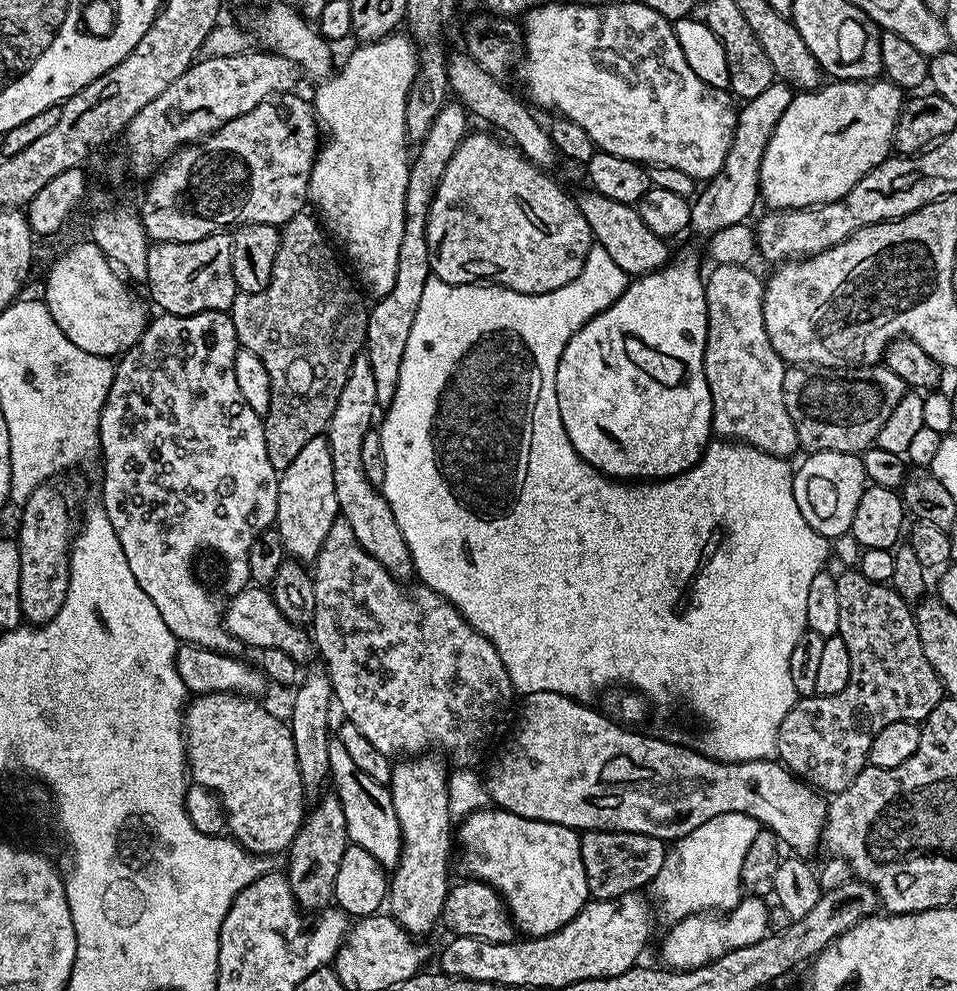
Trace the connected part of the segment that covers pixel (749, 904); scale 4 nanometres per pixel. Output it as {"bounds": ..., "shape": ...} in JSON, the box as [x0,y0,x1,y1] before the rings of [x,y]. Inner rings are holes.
{"bounds":[660,896,770,972],"shape":[[[748,896],[730,912],[723,914],[701,914],[677,920],[671,925],[668,937],[660,948],[663,967],[678,972],[689,972],[706,966],[726,953],[738,950],[742,946],[754,946],[762,938],[770,935],[768,926],[769,905],[761,897]]]}

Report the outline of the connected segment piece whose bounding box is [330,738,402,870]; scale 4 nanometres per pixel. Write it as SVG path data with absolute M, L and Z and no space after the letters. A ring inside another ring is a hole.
M339 738L330 742L330 770L331 783L336 783L334 794L342 802L342 810L346 810L349 841L366 850L366 854L373 856L385 870L395 869L400 861L402 841L391 791L385 785L374 782L374 778L366 778L366 773L352 761L350 753L346 751L346 746L342 746Z

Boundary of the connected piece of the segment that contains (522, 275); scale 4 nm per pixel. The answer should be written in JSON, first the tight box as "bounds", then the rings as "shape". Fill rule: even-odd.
{"bounds":[426,132,594,296],"shape":[[[476,132],[465,136],[463,142],[456,147],[450,162],[446,166],[446,174],[442,174],[442,182],[438,182],[438,190],[434,194],[434,202],[428,207],[428,221],[426,222],[426,242],[430,250],[430,266],[432,275],[442,282],[451,284],[499,284],[501,288],[518,290],[531,296],[546,294],[574,282],[578,274],[582,274],[588,252],[594,246],[592,227],[582,218],[582,210],[576,205],[575,199],[567,196],[554,181],[548,177],[549,173],[542,167],[537,167],[530,160],[525,160],[519,148],[505,142],[499,135],[491,136],[488,132]]]}

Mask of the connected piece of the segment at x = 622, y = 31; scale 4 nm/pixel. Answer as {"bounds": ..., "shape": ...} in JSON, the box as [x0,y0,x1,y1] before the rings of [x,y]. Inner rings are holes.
{"bounds":[522,2,738,182],"shape":[[[542,2],[537,8],[530,8],[523,13],[523,20],[522,69],[524,68],[524,84],[532,95],[533,105],[541,104],[544,108],[553,108],[553,113],[565,116],[570,122],[578,122],[578,126],[582,126],[582,130],[590,134],[590,138],[596,143],[599,151],[618,154],[618,158],[637,160],[645,166],[682,170],[682,174],[690,174],[690,178],[697,182],[712,180],[714,174],[722,170],[726,162],[726,154],[730,150],[730,142],[734,138],[738,108],[731,91],[715,88],[702,82],[702,78],[698,78],[698,74],[690,70],[690,65],[686,62],[686,54],[682,54],[682,46],[678,46],[673,21],[667,20],[657,10],[637,2],[631,2],[631,4],[548,4],[548,2]]]}

